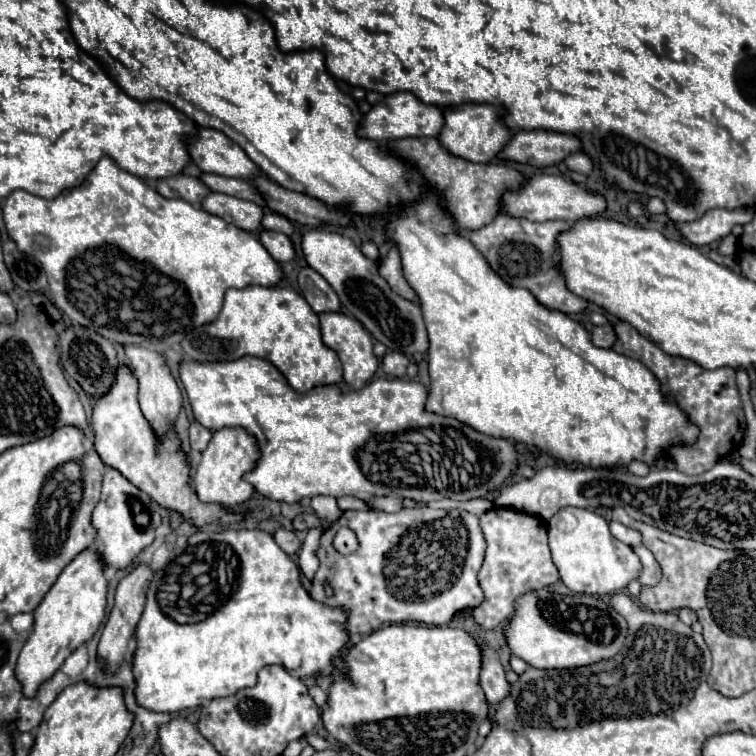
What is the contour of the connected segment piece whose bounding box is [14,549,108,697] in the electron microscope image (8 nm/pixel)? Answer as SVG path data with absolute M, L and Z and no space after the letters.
M88 549L80 553L60 573L58 581L36 607L32 633L18 655L14 675L22 685L24 697L36 697L40 685L52 679L52 675L62 667L66 657L94 637L106 615L106 591L108 583L104 577L104 563L100 561L98 551Z

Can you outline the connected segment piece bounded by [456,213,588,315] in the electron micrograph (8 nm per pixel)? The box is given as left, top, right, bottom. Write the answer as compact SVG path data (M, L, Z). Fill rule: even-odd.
M496 215L496 221L468 233L468 231L456 231L460 237L468 239L488 261L488 265L494 269L496 275L502 277L510 287L522 287L528 289L540 305L562 311L566 315L578 313L586 309L586 301L574 293L570 293L564 285L564 277L556 271L558 263L558 251L556 251L556 235L564 229L568 229L570 223L566 221L544 221L544 223L532 223L528 219L512 219L508 215Z

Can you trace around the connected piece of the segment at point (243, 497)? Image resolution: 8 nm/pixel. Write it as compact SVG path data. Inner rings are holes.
M220 429L212 435L212 441L202 451L200 463L194 467L192 485L196 489L196 495L202 503L218 503L222 507L236 507L250 499L254 493L254 487L242 479L244 473L252 471L258 461L258 445L252 435L248 435L244 429Z

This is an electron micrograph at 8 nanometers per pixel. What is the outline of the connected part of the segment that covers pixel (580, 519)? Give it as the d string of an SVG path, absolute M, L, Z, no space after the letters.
M564 507L546 525L552 561L560 571L562 583L570 591L586 595L612 595L626 589L632 579L638 579L640 559L628 545L612 537L606 519L594 511Z

